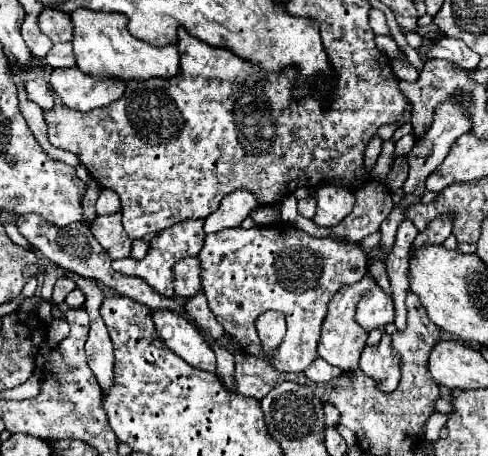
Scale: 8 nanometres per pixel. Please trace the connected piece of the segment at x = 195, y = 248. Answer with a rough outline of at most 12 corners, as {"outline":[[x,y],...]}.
{"outline":[[187,219],[151,239],[145,259],[113,261],[123,275],[173,295],[173,265],[199,255],[203,219]]}

